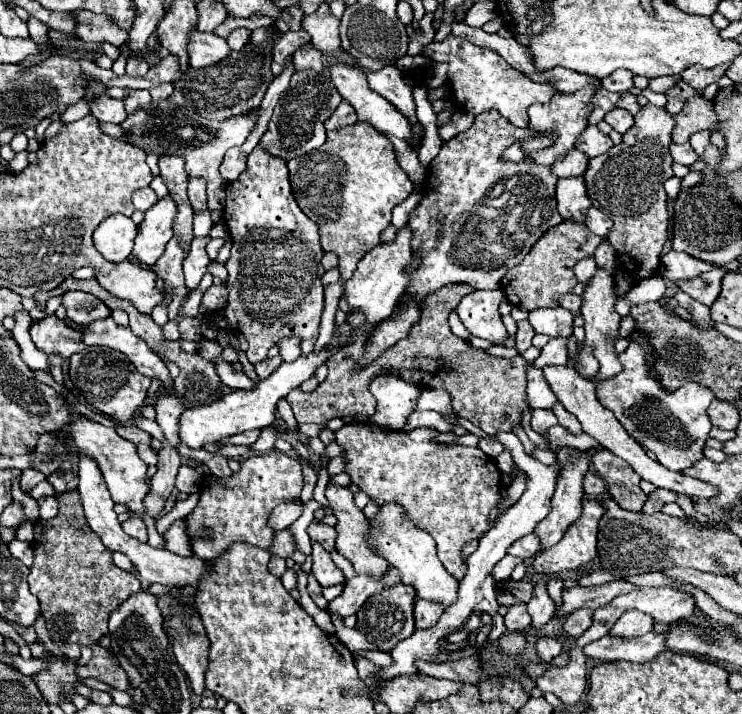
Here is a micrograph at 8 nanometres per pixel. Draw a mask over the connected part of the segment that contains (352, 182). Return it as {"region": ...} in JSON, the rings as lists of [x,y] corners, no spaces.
{"region":[[[369,122],[331,130],[319,150],[293,158],[287,164],[299,208],[317,222],[323,250],[339,256],[341,280],[325,286],[325,310],[315,344],[315,352],[319,352],[335,332],[335,312],[345,290],[344,282],[353,276],[357,262],[379,242],[379,234],[391,224],[391,210],[413,192],[413,182],[397,164],[393,144]]]}

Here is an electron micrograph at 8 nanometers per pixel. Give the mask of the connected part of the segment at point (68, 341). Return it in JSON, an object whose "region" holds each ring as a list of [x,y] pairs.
{"region":[[[49,316],[37,322],[31,328],[31,338],[35,346],[45,352],[47,356],[57,354],[63,360],[71,358],[75,352],[79,352],[83,346],[79,346],[79,334],[75,334],[75,329],[69,328],[63,320]]]}

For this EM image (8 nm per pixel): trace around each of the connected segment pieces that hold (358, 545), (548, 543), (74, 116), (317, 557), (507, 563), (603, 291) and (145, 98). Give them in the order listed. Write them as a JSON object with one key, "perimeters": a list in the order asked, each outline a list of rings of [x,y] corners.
{"perimeters":[[[[329,482],[329,484],[327,484],[327,490],[325,490],[325,496],[327,496],[327,500],[329,500],[329,506],[333,508],[333,514],[335,514],[337,520],[339,520],[337,526],[335,526],[335,530],[337,530],[337,542],[335,542],[337,552],[339,552],[341,556],[345,556],[345,558],[353,564],[355,574],[367,574],[367,576],[379,580],[379,578],[387,572],[389,566],[387,566],[387,562],[383,562],[383,558],[379,558],[379,556],[367,546],[367,530],[365,530],[365,528],[369,526],[369,522],[367,522],[365,514],[363,514],[363,512],[355,506],[355,502],[351,500],[351,490]]],[[[563,448],[563,450],[559,450],[557,458],[559,458],[559,462],[563,462],[563,474],[559,476],[557,490],[555,490],[553,500],[551,500],[551,512],[533,530],[535,536],[541,542],[541,552],[547,550],[547,548],[551,548],[551,546],[555,546],[563,538],[563,534],[569,528],[569,524],[579,518],[579,514],[581,514],[581,502],[583,502],[583,496],[585,496],[583,488],[581,488],[581,482],[583,482],[583,476],[585,476],[587,468],[589,468],[587,456],[583,452],[573,450],[573,448]]],[[[79,100],[79,102],[71,104],[71,106],[67,106],[67,110],[59,116],[59,120],[65,122],[65,124],[69,124],[69,122],[73,122],[73,120],[79,120],[79,118],[87,116],[87,114],[89,114],[89,106],[87,106],[83,100]]],[[[313,542],[313,576],[317,578],[317,582],[325,588],[325,586],[335,586],[339,582],[343,582],[343,572],[333,564],[329,552],[319,546],[319,542]]],[[[505,556],[503,560],[499,560],[499,562],[495,564],[495,568],[493,568],[493,580],[495,580],[497,584],[507,582],[509,576],[511,576],[511,572],[513,572],[513,568],[515,568],[519,562],[523,562],[523,560],[519,560],[519,558],[515,558],[515,556]]],[[[597,268],[597,272],[593,274],[593,278],[585,284],[585,292],[583,292],[583,304],[581,304],[581,318],[585,320],[585,332],[587,332],[587,336],[585,336],[585,342],[583,344],[587,344],[587,346],[593,346],[595,348],[595,358],[599,360],[599,364],[601,364],[601,370],[599,370],[599,374],[597,374],[597,378],[595,378],[595,384],[599,382],[599,380],[603,380],[603,378],[611,378],[611,376],[615,376],[617,372],[619,372],[619,368],[621,368],[621,364],[619,364],[619,360],[617,360],[617,354],[615,354],[615,350],[613,350],[613,340],[609,340],[609,338],[615,338],[617,336],[617,330],[619,330],[619,320],[621,320],[621,316],[615,312],[615,302],[617,302],[617,294],[615,294],[615,280],[613,280],[613,274],[609,272],[609,270],[605,270],[605,268]]],[[[131,90],[125,98],[125,108],[127,108],[127,112],[133,112],[133,110],[137,110],[149,102],[151,102],[149,90]]]]}

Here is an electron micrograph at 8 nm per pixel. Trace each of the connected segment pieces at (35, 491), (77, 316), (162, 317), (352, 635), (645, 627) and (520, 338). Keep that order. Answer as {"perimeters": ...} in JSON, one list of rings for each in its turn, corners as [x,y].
{"perimeters":[[[[47,480],[40,482],[30,491],[30,495],[35,498],[35,500],[38,500],[43,496],[52,496],[54,494],[55,491],[53,490],[52,485],[48,483]]],[[[65,292],[61,298],[61,304],[67,310],[67,318],[73,320],[75,324],[93,322],[99,318],[107,318],[111,314],[107,306],[99,302],[99,298],[87,292]]],[[[165,294],[165,300],[163,300],[161,304],[157,305],[151,313],[151,317],[155,323],[161,327],[168,322],[167,309],[171,301],[172,296],[170,294]]],[[[327,610],[331,616],[331,622],[335,626],[335,636],[351,650],[351,652],[377,652],[377,646],[373,646],[371,642],[367,642],[367,638],[363,638],[363,634],[359,630],[351,630],[343,624],[343,618],[339,618],[335,612]]],[[[627,610],[617,622],[615,626],[611,628],[611,636],[621,636],[621,638],[633,638],[633,636],[639,636],[639,634],[647,634],[653,630],[653,618],[643,614],[643,612],[637,612],[637,610]]],[[[527,320],[519,322],[519,330],[517,330],[517,354],[523,354],[531,346],[533,336],[535,336],[535,330],[529,326],[529,322]]]]}

